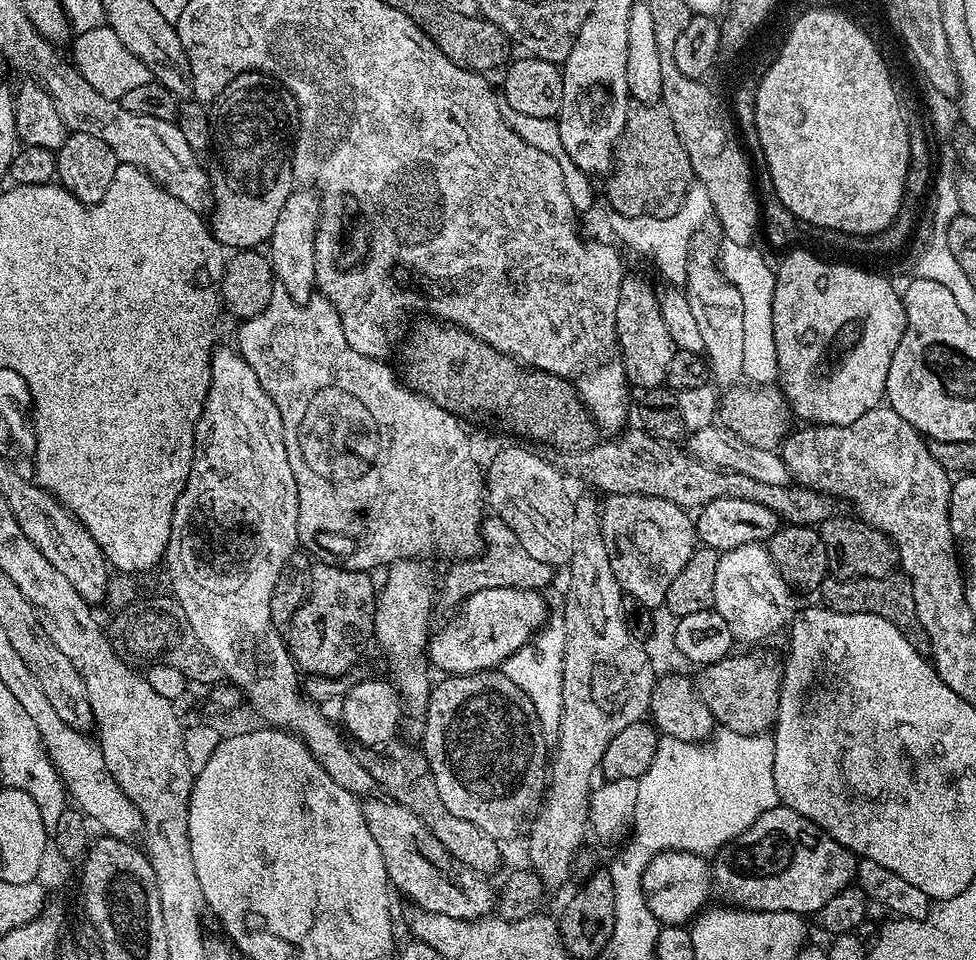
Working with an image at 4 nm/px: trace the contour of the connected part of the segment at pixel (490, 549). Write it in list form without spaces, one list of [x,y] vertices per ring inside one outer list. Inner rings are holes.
[[[495,514],[489,515],[482,524],[482,551],[480,555],[467,560],[449,563],[448,573],[444,576],[444,600],[453,606],[459,605],[470,594],[487,588],[534,588],[547,589],[552,580],[553,565],[538,562],[531,554],[526,554],[518,534],[502,522]]]

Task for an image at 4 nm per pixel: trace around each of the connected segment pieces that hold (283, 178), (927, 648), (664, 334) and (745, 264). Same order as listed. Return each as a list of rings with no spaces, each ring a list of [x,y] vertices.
[[[243,72],[238,78],[234,78],[224,87],[220,95],[210,104],[210,119],[212,121],[212,142],[210,145],[210,179],[212,182],[212,198],[214,207],[210,213],[210,227],[214,238],[223,244],[228,250],[256,250],[267,245],[268,240],[274,234],[274,225],[278,223],[278,214],[282,214],[282,206],[286,206],[286,198],[294,191],[292,178],[292,146],[294,143],[294,130],[300,126],[300,108],[296,104],[294,94],[286,90],[284,85],[266,72]]]
[[[897,570],[889,576],[878,578],[858,578],[857,576],[853,580],[828,578],[820,585],[818,592],[819,595],[824,595],[823,607],[842,614],[878,614],[878,618],[886,618],[886,622],[898,626],[898,630],[902,630],[902,634],[910,642],[910,646],[914,646],[914,650],[922,654],[931,653],[930,634],[926,634],[918,618],[912,583],[903,571]]]
[[[626,274],[622,278],[622,290],[618,294],[618,314],[616,315],[616,342],[618,352],[624,355],[622,370],[633,385],[641,384],[641,389],[647,390],[661,387],[667,381],[668,357],[673,351],[670,330],[666,330],[666,322],[662,320],[657,289],[652,289],[651,282],[643,280],[640,276]]]
[[[727,242],[721,243],[721,248],[719,252],[718,248],[718,264],[722,269],[724,278],[729,280],[730,283],[736,287],[738,294],[742,294],[742,306],[744,307],[744,325],[746,326],[744,344],[742,346],[742,370],[744,371],[743,379],[745,381],[751,382],[753,385],[771,384],[773,381],[779,377],[780,371],[778,370],[778,350],[774,346],[774,286],[776,285],[776,274],[773,265],[768,265],[764,261],[764,256],[762,253],[756,249],[756,246],[752,244],[729,244]]]

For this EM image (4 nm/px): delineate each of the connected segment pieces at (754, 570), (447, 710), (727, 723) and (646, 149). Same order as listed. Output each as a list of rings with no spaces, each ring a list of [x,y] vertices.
[[[763,543],[743,544],[720,552],[718,570],[714,573],[714,610],[726,618],[733,641],[746,644],[766,640],[784,623],[785,627],[793,611],[791,594],[790,585],[774,566],[774,558],[770,558]]]
[[[503,670],[471,672],[465,676],[445,675],[437,679],[428,696],[428,709],[422,718],[424,744],[422,751],[438,786],[438,798],[450,814],[474,822],[497,842],[523,837],[532,827],[546,791],[546,737],[540,728],[534,702],[506,678]]]
[[[748,652],[745,656],[729,654],[718,662],[703,665],[699,669],[700,677],[695,677],[694,683],[697,692],[700,693],[702,702],[710,706],[710,714],[716,719],[721,728],[729,728],[738,734],[750,734],[758,736],[767,733],[775,725],[778,714],[778,702],[780,701],[780,677],[782,675],[782,664],[779,659],[772,656],[755,656]]]
[[[636,106],[629,111],[628,121],[624,127],[624,133],[622,133],[620,140],[616,144],[612,170],[607,173],[606,180],[608,180],[609,204],[607,207],[613,212],[626,214],[627,216],[673,216],[678,210],[678,206],[682,206],[682,202],[688,193],[689,186],[694,183],[694,177],[692,175],[692,167],[690,166],[690,158],[686,154],[686,150],[682,146],[682,142],[674,130],[674,122],[670,122],[670,114],[663,108],[663,106]]]

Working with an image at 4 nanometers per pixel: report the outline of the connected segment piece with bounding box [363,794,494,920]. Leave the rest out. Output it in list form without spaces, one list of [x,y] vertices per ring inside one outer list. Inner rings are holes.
[[[384,794],[369,795],[363,801],[363,806],[366,826],[370,826],[374,843],[378,850],[382,850],[382,862],[386,862],[388,879],[395,891],[397,888],[402,895],[409,896],[415,907],[434,914],[446,914],[446,918],[478,920],[493,911],[494,888],[484,881],[487,879],[481,873],[464,868],[461,873],[452,872],[448,876],[448,867],[453,867],[454,861],[447,854],[430,855],[426,860],[420,860],[421,852],[416,852],[416,843],[427,837],[428,831],[413,812]],[[412,832],[418,833],[421,838],[412,840]]]

